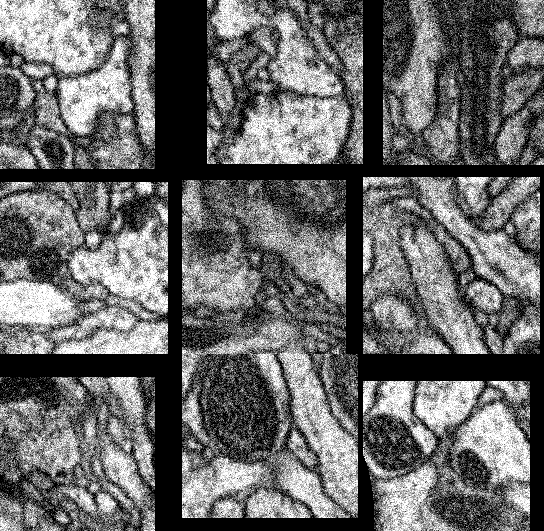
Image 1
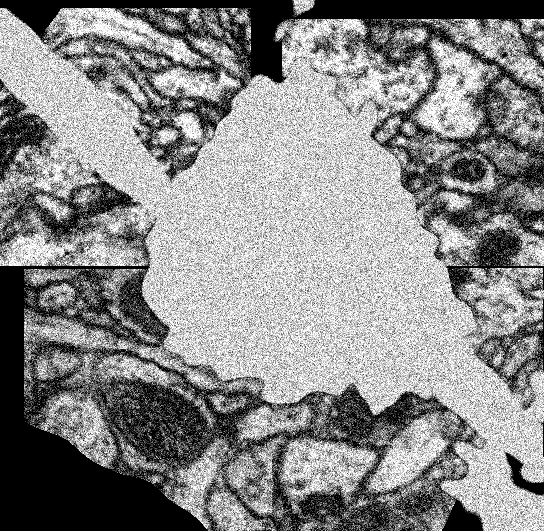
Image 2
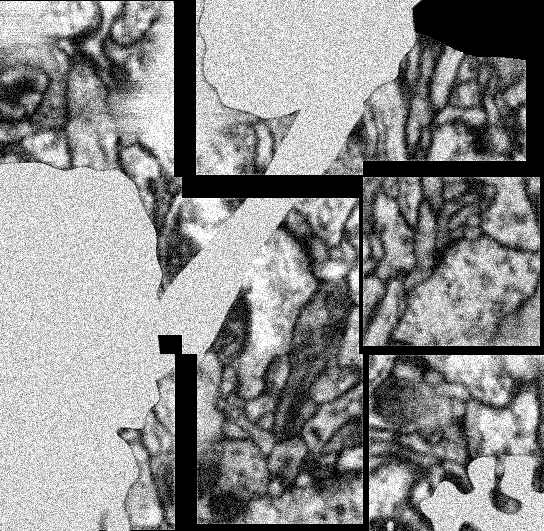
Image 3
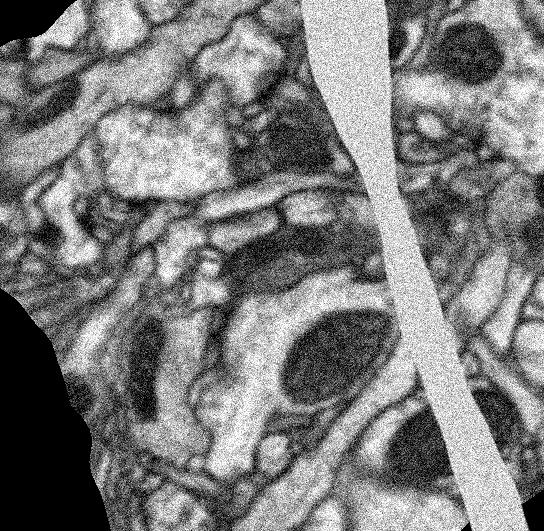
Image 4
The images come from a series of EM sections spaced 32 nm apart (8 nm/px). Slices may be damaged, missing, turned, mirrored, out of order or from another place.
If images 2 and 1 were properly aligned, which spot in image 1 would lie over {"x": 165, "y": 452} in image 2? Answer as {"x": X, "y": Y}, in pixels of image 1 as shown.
{"x": 221, "y": 435}

